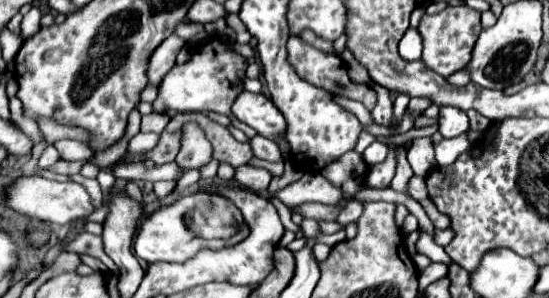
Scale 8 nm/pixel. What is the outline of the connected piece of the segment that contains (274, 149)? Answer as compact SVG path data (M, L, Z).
M258 135L258 137L250 139L250 145L252 145L252 151L254 151L254 155L256 155L258 159L272 161L272 163L282 161L282 153L280 153L280 149L278 149L278 145L276 145L274 141L264 139L262 135Z

